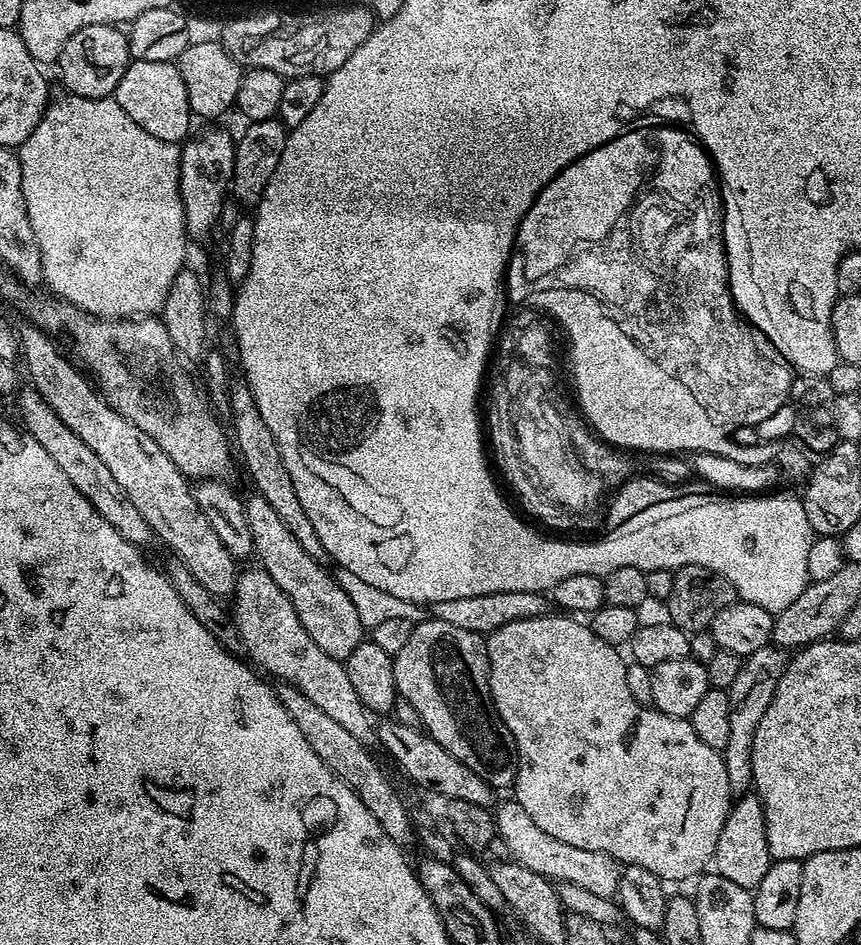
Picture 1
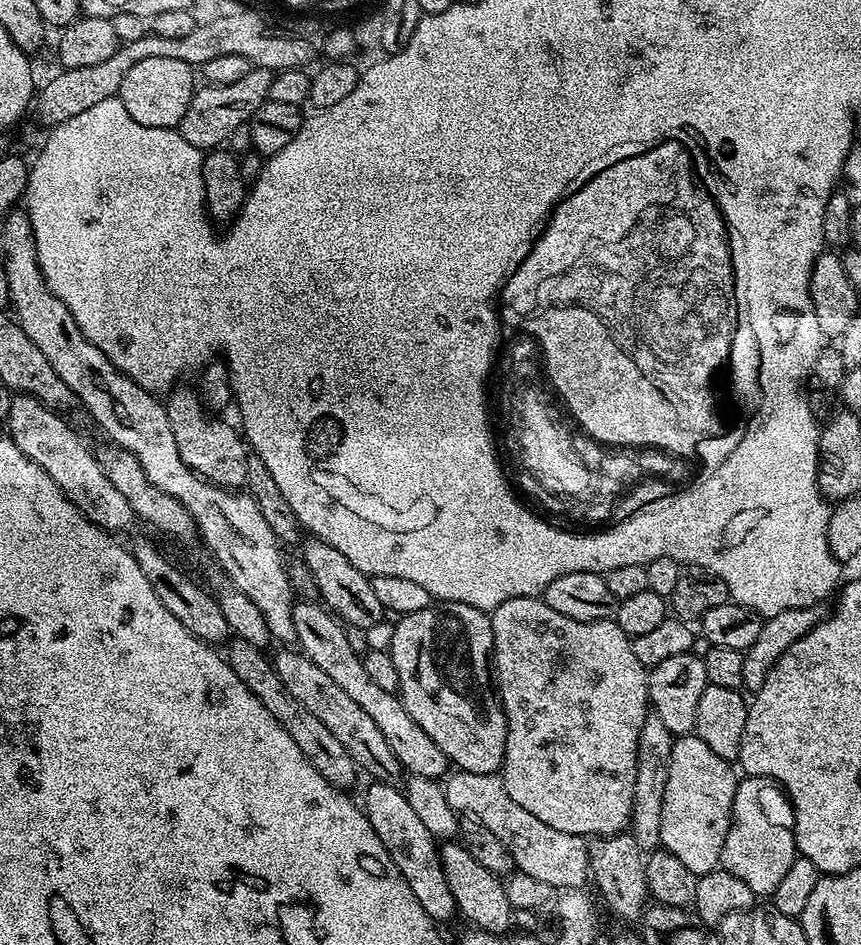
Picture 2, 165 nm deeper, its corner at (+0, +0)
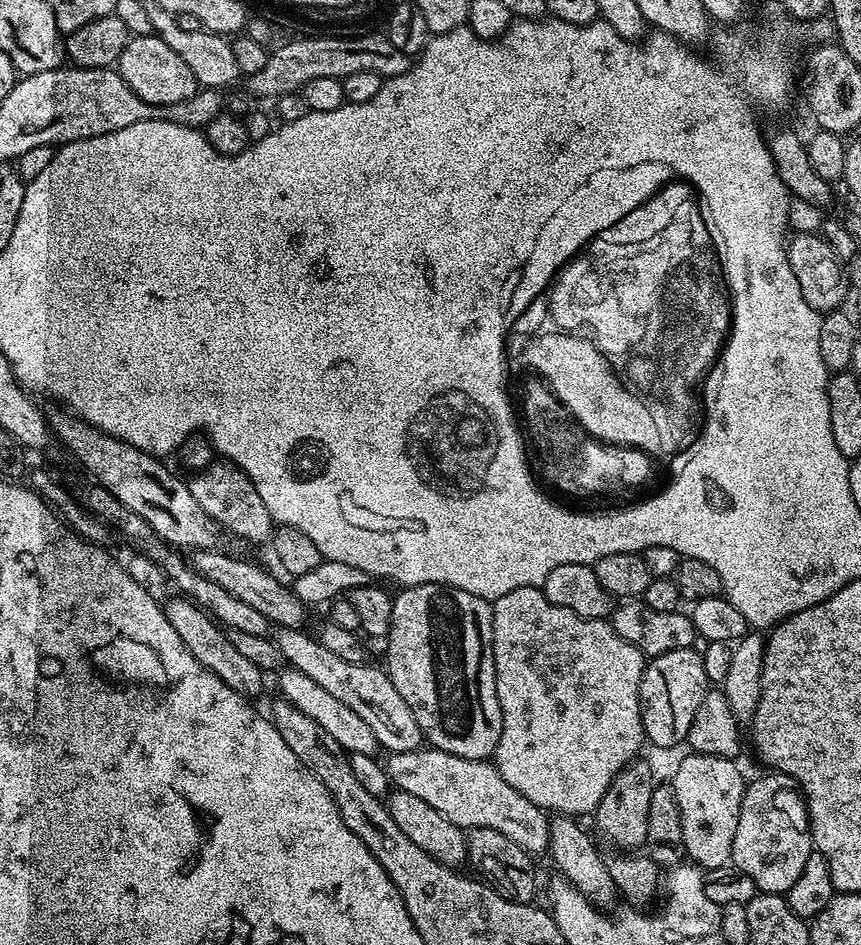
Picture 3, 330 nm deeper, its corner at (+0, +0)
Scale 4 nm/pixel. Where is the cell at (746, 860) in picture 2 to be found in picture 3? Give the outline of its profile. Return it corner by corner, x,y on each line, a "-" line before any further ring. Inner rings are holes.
783,774
768,775
772,776
760,776
744,789
731,863
747,874
760,892
787,894
814,850
812,829
808,827
806,801
796,781

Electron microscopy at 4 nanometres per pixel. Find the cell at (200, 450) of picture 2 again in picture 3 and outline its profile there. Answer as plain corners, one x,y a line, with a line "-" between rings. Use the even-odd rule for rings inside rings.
213,462
208,468
197,471
187,481
190,494
194,494
194,502
202,506
202,510
216,524
219,524
225,533
237,536
240,540
249,540
252,544
267,545
272,539
274,521
270,510
266,510
266,502
254,490
254,482
241,468
227,462

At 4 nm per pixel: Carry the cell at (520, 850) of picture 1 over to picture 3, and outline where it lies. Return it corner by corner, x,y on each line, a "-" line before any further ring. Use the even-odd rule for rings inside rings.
431,746
415,748
409,752
394,752
383,761
389,781
399,791
414,794
434,806
442,818
450,818
454,826
462,829
489,828
514,838
530,854
544,852
548,846
549,813
530,802
502,778
495,763
488,760
463,760

